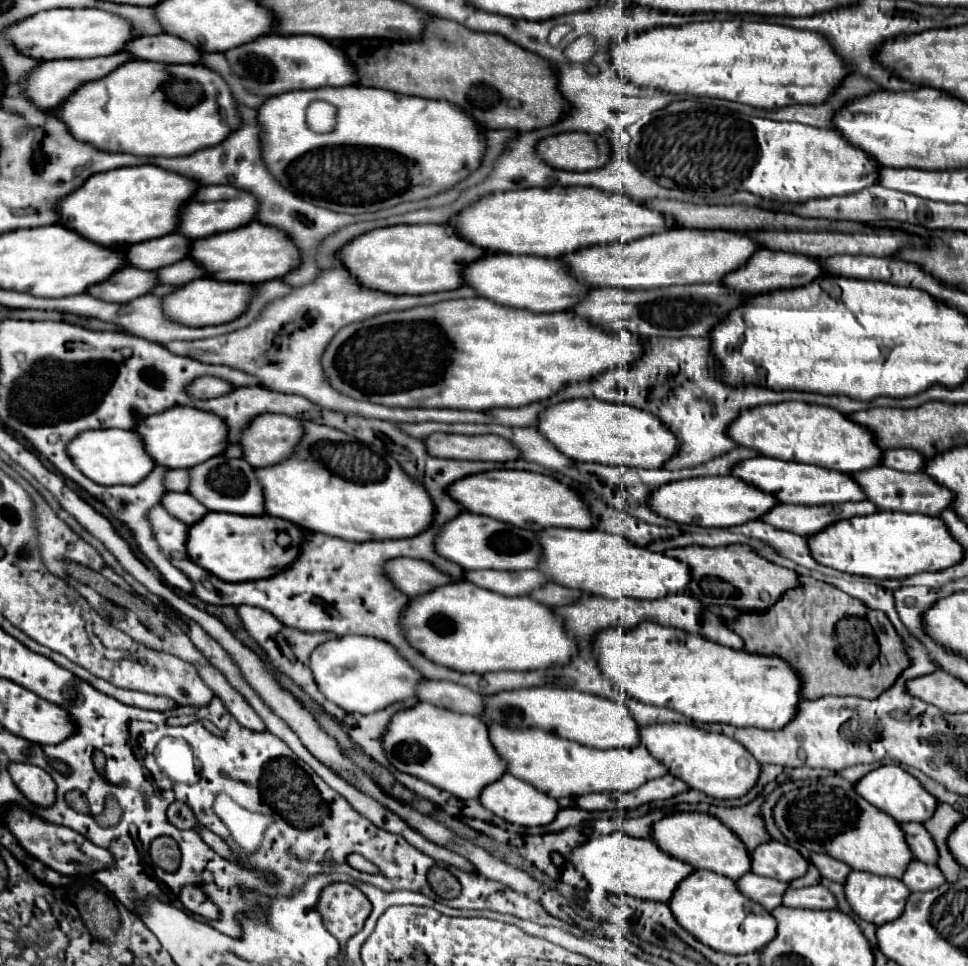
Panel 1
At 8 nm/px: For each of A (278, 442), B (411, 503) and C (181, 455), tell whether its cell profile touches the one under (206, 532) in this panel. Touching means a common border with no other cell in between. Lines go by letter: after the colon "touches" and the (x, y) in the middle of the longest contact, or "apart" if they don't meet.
A: apart
B: touches (285, 520)
C: apart

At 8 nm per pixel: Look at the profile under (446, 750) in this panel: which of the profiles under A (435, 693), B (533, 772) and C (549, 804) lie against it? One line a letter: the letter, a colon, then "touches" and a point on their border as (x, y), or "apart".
A: touches (447, 708)
B: touches (495, 750)
C: touches (488, 784)

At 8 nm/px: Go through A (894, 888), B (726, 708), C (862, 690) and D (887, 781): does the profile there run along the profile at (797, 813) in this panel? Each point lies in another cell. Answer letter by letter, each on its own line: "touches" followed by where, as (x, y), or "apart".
A: touches (876, 874)
B: apart
C: apart
D: touches (874, 805)

